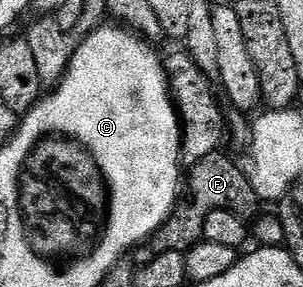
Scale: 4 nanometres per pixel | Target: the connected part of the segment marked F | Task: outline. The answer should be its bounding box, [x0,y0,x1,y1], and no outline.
[149,151,261,254]

